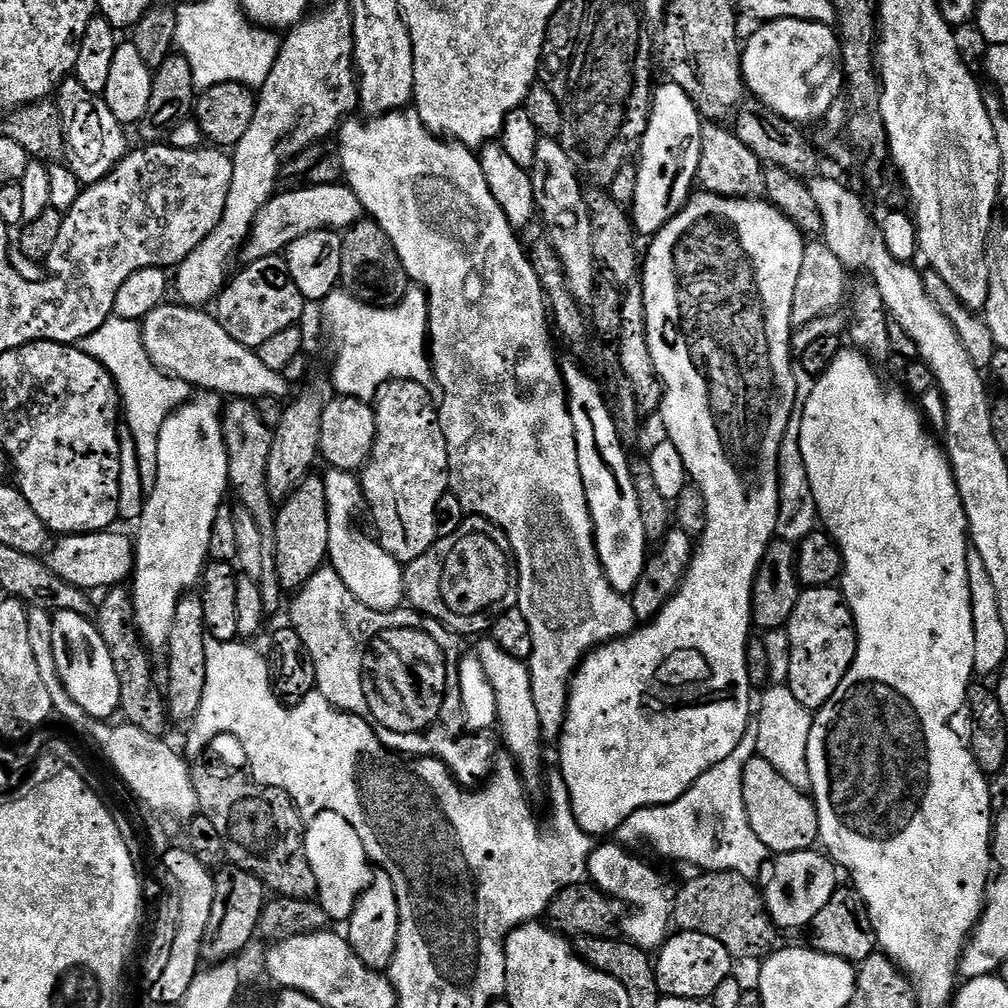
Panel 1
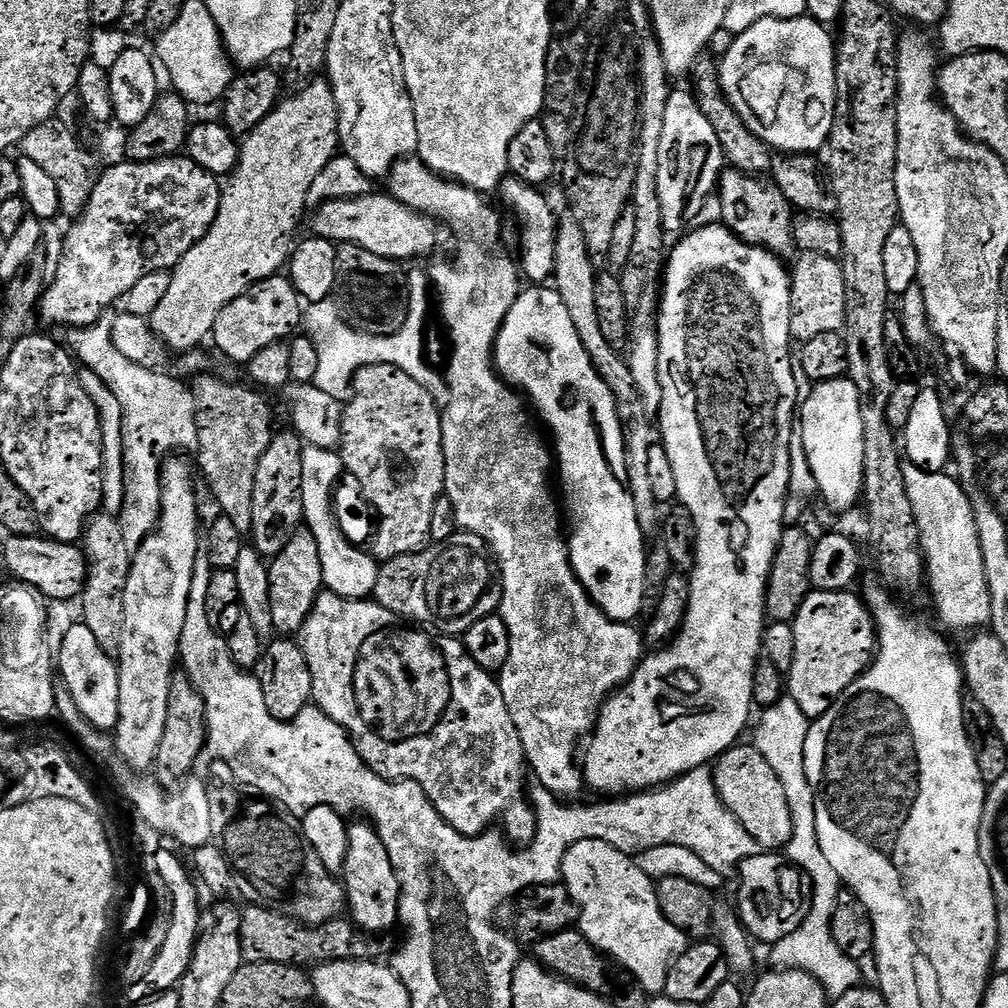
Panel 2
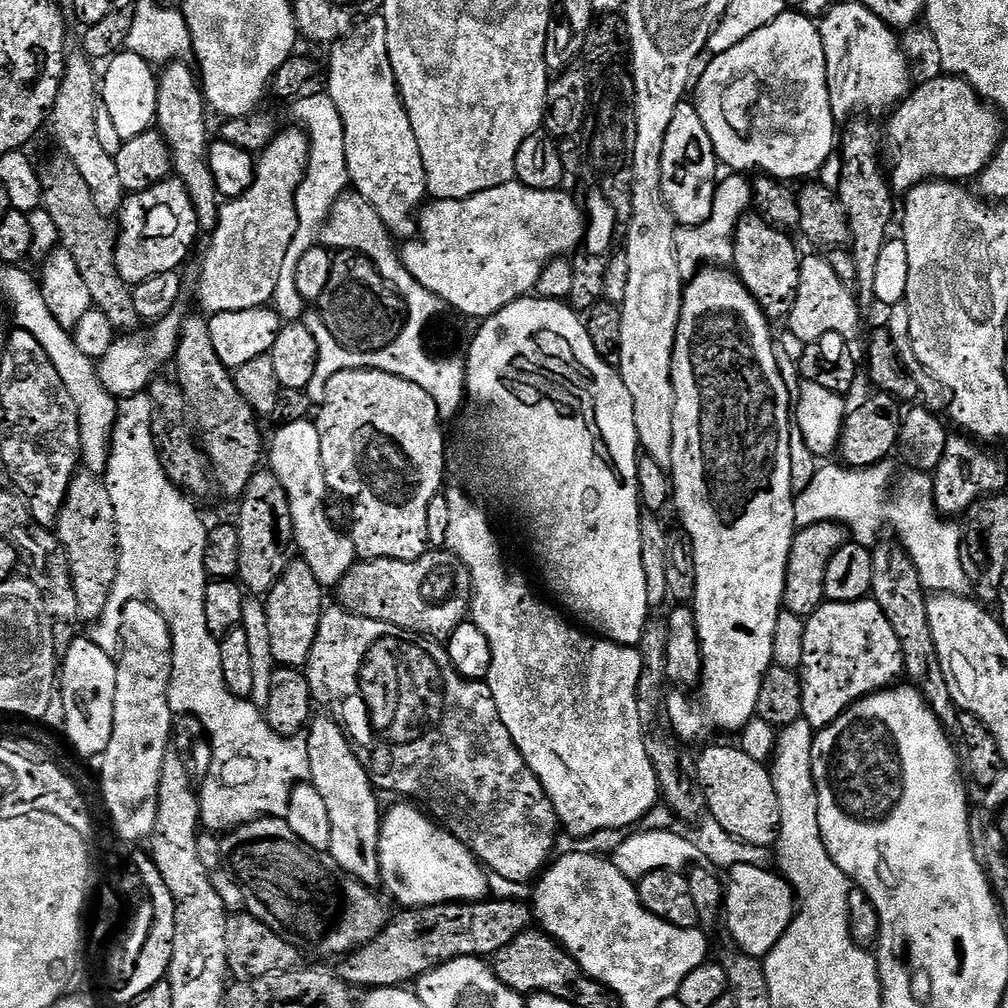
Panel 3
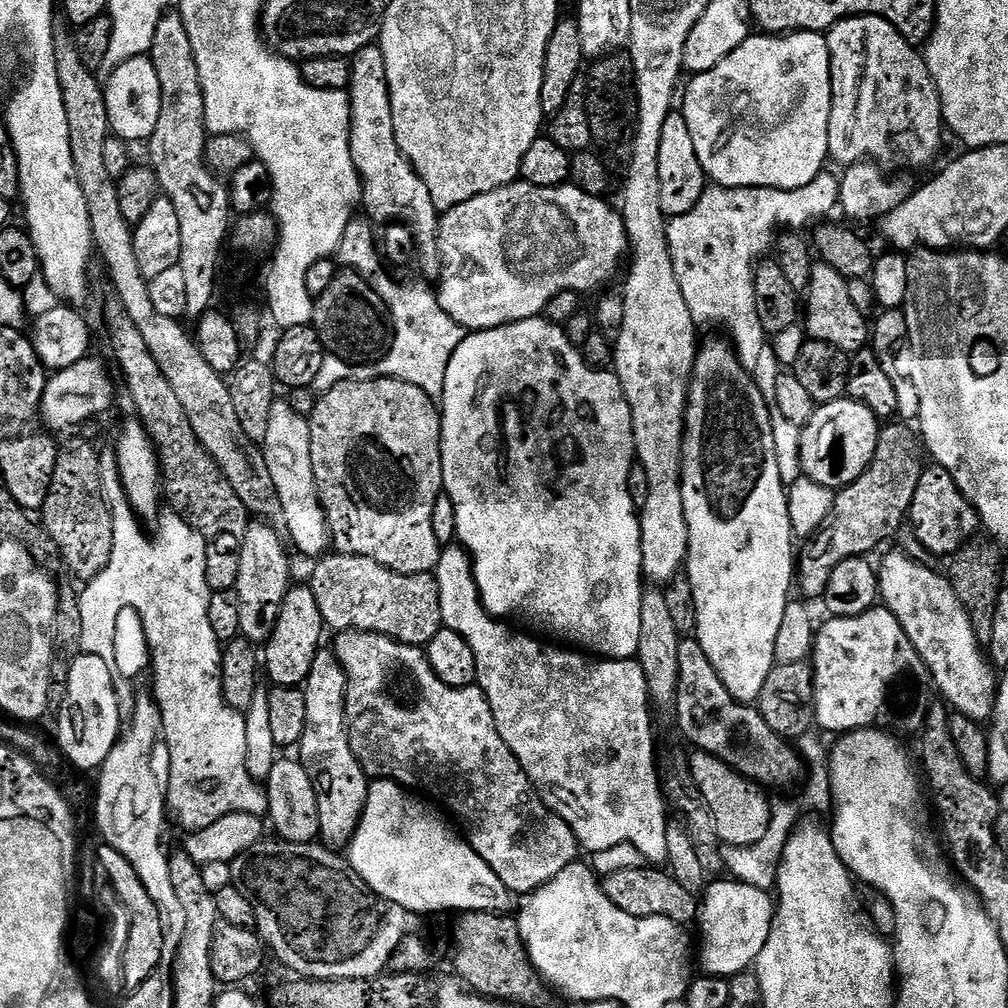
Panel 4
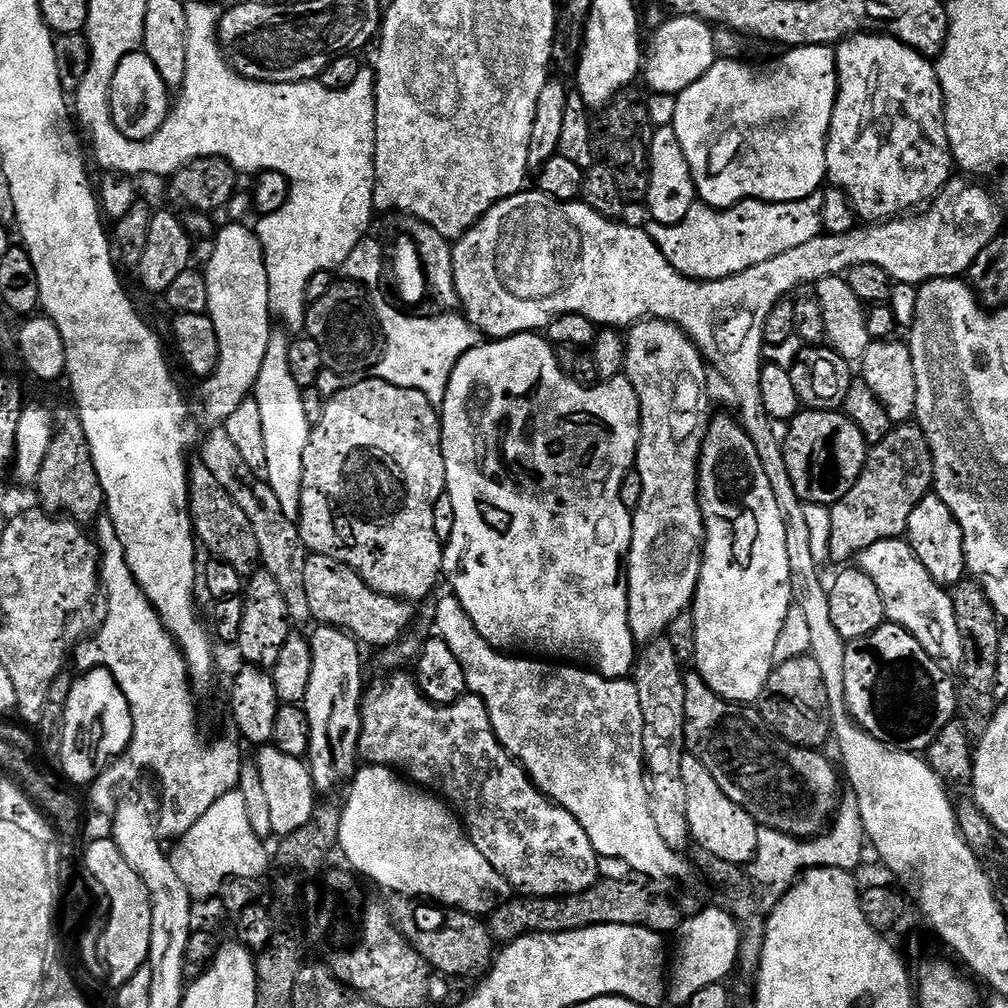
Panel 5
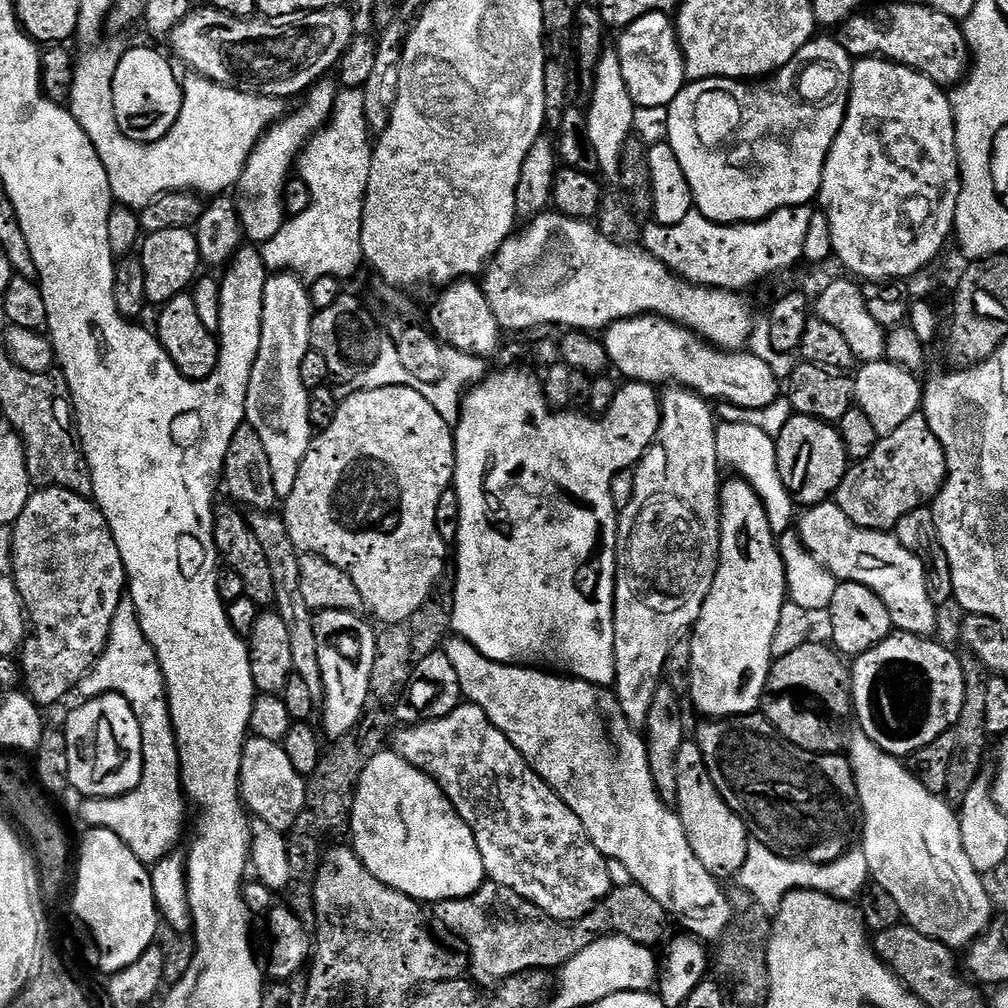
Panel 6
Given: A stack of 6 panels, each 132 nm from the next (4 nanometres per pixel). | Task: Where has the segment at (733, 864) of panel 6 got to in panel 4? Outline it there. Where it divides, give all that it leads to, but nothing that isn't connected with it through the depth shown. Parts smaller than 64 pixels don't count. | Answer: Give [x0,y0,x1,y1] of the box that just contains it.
[687,750,771,848]

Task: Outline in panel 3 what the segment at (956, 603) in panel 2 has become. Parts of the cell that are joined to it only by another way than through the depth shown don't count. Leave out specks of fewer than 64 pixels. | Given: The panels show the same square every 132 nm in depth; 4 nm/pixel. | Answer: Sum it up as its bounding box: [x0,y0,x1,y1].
[794,465,969,595]

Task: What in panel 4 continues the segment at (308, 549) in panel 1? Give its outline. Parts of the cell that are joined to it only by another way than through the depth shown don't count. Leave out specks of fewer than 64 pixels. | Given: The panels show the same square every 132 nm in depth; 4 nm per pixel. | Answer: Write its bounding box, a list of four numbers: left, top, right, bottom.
[262,587,326,688]

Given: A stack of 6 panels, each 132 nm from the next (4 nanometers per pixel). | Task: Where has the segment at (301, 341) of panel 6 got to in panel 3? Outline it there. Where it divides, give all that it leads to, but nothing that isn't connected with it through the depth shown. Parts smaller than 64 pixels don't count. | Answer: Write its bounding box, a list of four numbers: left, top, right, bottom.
[270,419,357,586]

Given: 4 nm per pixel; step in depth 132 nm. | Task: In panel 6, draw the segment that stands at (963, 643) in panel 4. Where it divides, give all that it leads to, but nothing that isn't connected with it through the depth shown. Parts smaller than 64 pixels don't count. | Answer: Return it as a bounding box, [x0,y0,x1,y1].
[798,502,938,638]

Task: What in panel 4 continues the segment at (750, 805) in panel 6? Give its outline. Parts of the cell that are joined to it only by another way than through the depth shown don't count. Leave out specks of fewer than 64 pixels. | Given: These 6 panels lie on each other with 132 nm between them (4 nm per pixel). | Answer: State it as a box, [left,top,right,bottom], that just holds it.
[674,639,802,790]

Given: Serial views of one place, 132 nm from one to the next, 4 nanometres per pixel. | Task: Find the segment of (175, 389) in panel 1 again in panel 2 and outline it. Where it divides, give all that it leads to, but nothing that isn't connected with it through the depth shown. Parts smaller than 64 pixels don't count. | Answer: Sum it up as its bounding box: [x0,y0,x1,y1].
[70,322,198,549]

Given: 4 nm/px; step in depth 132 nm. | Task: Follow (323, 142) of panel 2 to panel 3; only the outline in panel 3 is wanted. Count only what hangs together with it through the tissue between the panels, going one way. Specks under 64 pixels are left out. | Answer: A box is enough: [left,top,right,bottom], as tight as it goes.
[98,128,312,398]

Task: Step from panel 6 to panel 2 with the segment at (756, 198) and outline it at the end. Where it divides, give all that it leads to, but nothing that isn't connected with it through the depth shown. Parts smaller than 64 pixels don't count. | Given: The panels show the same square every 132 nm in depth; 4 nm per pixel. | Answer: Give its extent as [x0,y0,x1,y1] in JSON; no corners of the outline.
[718,14,837,154]

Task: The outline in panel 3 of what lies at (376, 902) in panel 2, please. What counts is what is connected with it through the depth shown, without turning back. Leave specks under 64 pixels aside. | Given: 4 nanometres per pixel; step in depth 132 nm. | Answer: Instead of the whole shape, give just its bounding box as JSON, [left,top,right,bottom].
[306,714,382,886]

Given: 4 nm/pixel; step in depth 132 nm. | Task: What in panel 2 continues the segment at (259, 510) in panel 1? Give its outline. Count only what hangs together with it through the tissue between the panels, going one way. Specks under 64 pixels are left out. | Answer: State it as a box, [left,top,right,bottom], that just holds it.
[190,374,274,534]

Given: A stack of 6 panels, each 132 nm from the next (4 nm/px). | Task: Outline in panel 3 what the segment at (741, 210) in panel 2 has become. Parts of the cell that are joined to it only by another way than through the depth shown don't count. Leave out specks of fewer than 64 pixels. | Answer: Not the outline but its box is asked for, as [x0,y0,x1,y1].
[731,214,802,322]

